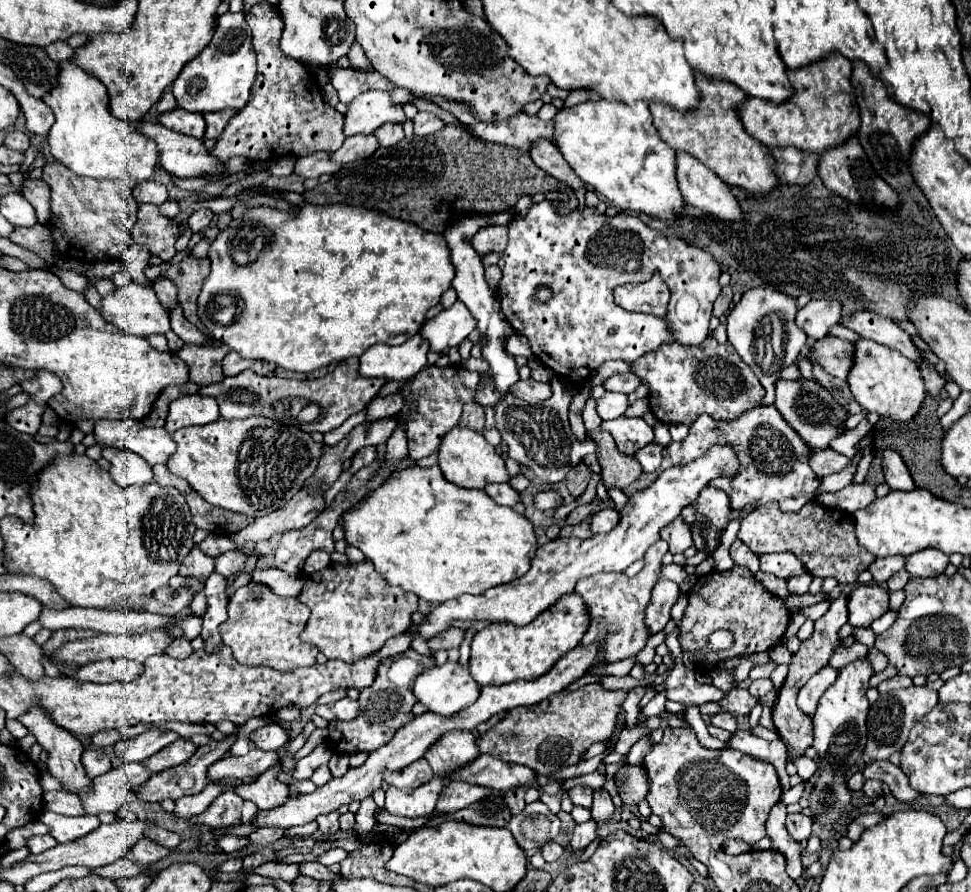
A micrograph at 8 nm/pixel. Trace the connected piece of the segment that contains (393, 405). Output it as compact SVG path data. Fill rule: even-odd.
M375 395L367 405L365 405L365 415L367 421L379 421L385 417L395 417L403 407L403 397L401 395Z

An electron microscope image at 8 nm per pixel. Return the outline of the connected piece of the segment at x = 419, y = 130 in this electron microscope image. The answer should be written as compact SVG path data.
M417 113L413 117L413 125L415 125L415 135L423 137L423 135L437 133L445 123L437 115L433 115L433 113Z

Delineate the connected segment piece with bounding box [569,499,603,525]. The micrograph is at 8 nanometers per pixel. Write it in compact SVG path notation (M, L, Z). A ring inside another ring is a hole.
M595 499L595 501L587 503L587 505L579 505L579 507L575 507L575 509L569 513L569 525L575 525L575 523L579 523L579 521L591 517L591 515L593 515L595 511L599 511L599 509L603 509L603 505L601 505L599 499Z

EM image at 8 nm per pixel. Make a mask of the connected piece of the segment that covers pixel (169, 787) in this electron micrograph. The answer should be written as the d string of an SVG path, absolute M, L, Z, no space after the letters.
M235 733L225 741L211 741L205 747L199 747L195 755L181 763L175 769L161 771L159 775L151 775L149 781L139 787L139 799L143 801L163 801L167 797L179 799L183 795L195 795L207 787L207 767L229 751L233 745Z

